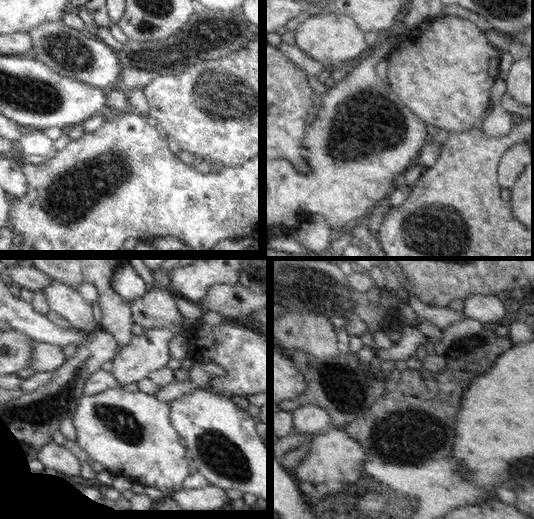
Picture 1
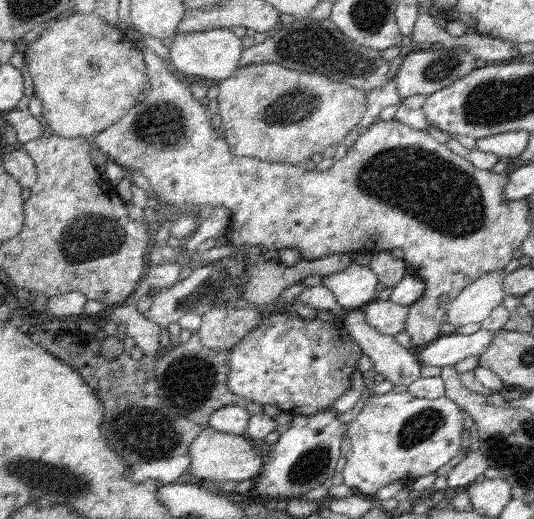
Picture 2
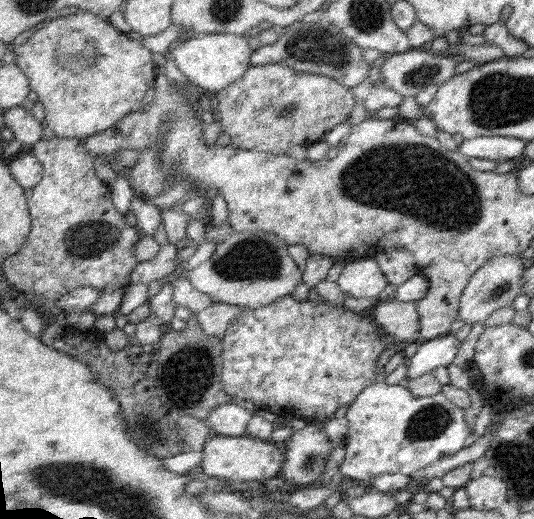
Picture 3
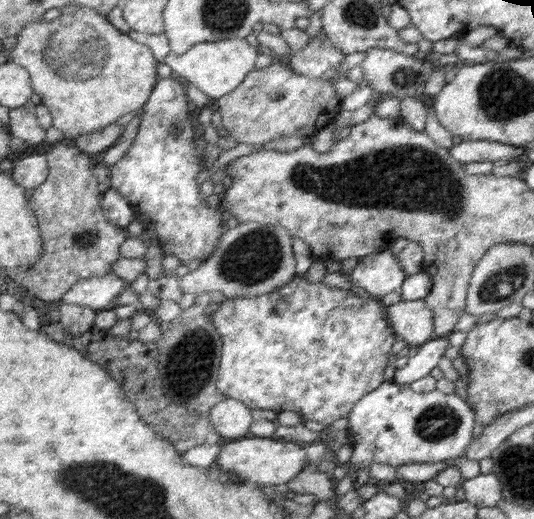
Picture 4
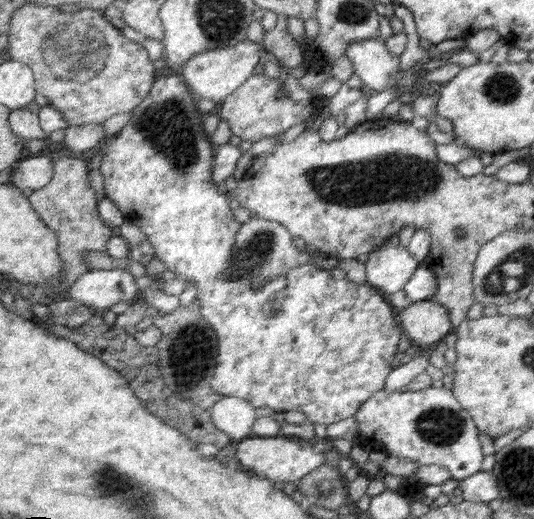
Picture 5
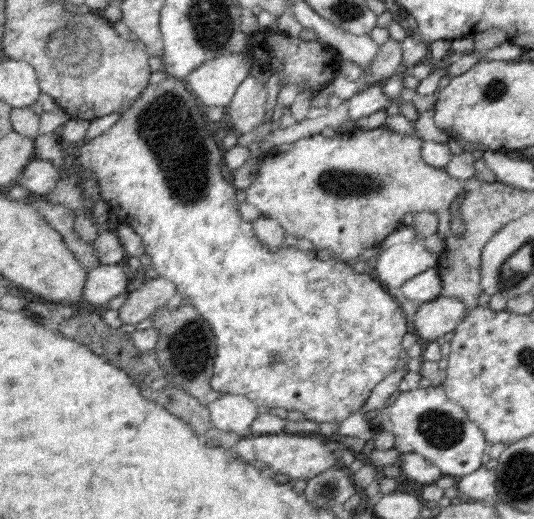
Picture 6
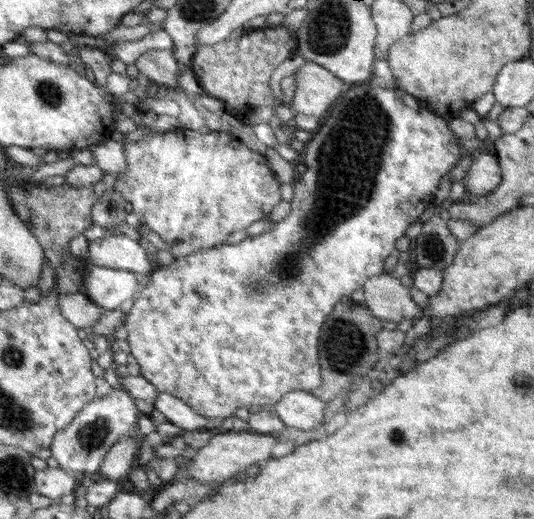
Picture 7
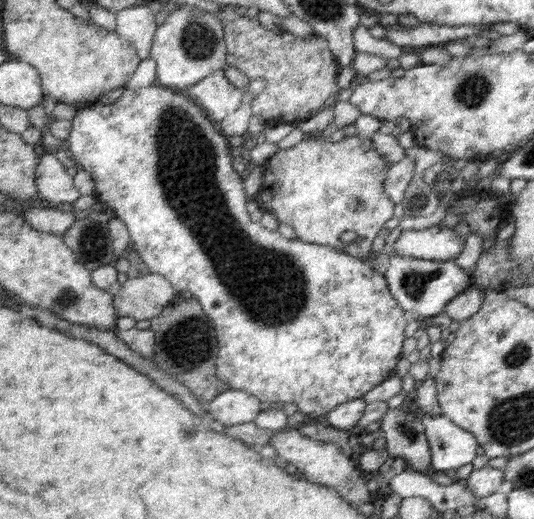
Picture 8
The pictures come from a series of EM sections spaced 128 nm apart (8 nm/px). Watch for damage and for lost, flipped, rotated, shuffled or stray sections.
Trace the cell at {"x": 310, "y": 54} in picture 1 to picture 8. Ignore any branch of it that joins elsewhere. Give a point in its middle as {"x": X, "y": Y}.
{"x": 220, "y": 99}

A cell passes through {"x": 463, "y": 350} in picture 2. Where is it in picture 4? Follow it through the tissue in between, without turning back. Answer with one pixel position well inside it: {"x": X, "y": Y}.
{"x": 430, "y": 355}

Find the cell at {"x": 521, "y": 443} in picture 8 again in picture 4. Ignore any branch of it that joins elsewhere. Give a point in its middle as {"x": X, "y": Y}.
{"x": 510, "y": 366}

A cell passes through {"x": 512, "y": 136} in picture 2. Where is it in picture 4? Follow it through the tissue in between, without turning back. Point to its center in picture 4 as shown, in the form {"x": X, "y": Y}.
{"x": 472, "y": 151}

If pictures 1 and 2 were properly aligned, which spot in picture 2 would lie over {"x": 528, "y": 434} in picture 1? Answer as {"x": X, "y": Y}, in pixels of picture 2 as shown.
{"x": 12, "y": 433}

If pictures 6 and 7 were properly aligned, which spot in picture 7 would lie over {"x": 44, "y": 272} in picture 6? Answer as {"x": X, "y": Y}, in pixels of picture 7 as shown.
{"x": 489, "y": 272}

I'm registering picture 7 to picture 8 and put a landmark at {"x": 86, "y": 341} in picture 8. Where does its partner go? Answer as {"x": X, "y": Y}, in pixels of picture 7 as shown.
{"x": 447, "y": 341}

